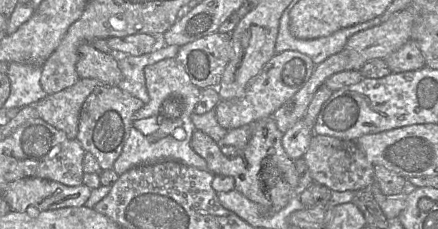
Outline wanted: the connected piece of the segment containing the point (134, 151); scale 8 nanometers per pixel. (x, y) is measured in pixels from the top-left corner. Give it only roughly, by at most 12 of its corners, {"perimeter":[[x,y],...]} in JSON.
{"perimeter":[[176,58],[148,65],[149,102],[114,162],[121,175],[174,160],[208,171],[191,147],[202,90]]}

